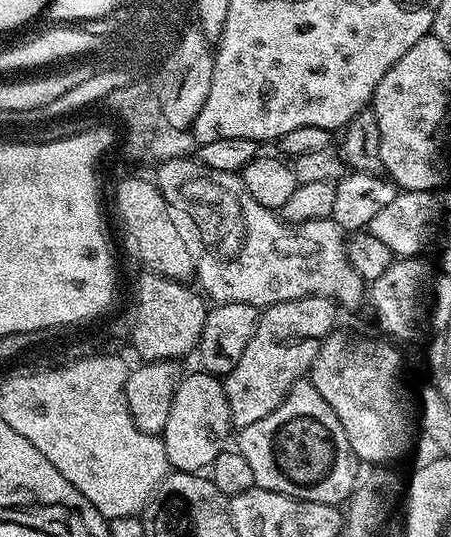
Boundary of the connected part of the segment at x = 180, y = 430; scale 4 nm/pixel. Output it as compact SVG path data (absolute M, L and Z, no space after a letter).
M203 370L195 371L181 379L174 402L170 402L170 418L166 418L162 439L168 463L175 471L200 474L211 469L214 458L225 451L227 444L224 443L234 429L223 379Z

